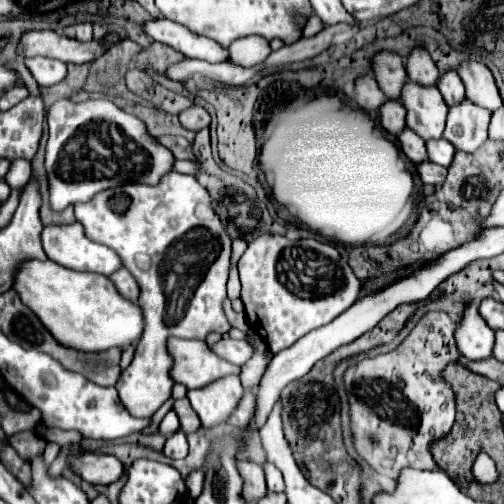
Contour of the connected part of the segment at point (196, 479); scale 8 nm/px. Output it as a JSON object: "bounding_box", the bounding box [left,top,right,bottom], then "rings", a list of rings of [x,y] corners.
{"bounding_box":[185,470,203,498],"rings":[[[197,470],[197,472],[191,472],[185,480],[187,484],[187,490],[189,490],[189,496],[191,498],[197,498],[201,494],[201,488],[203,488],[203,472]]]}

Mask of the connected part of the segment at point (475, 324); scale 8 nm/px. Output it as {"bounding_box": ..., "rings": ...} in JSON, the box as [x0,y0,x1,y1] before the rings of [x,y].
{"bounding_box":[455,302,495,360],"rings":[[[473,302],[463,306],[463,316],[455,328],[457,350],[469,360],[481,360],[491,356],[495,332],[479,316],[479,310]]]}

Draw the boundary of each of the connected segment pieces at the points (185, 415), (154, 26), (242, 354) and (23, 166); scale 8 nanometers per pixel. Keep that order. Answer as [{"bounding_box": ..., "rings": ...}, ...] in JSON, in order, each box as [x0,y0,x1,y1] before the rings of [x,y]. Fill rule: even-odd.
[{"bounding_box":[173,398,201,434],"rings":[[[187,398],[175,400],[175,404],[173,404],[173,410],[177,412],[177,416],[179,416],[179,422],[181,422],[181,430],[183,430],[185,434],[189,434],[189,432],[195,432],[195,430],[201,426],[201,422],[199,422],[199,416],[195,414],[195,410],[191,408],[191,404],[189,404],[189,400],[187,400]]]},{"bounding_box":[143,20,227,62],"rings":[[[149,20],[143,24],[143,30],[153,40],[167,44],[175,50],[179,50],[185,58],[199,58],[205,62],[225,62],[227,50],[221,48],[217,42],[197,36],[185,26],[171,22],[171,20]]]},{"bounding_box":[209,338,253,364],"rings":[[[221,338],[219,342],[211,344],[209,346],[219,358],[231,362],[231,364],[245,364],[251,354],[253,354],[253,348],[247,344],[247,340],[233,340],[233,338]]]},{"bounding_box":[5,159,31,188],"rings":[[[25,159],[13,161],[9,172],[5,176],[8,185],[14,188],[22,188],[27,184],[31,177],[31,164]]]}]

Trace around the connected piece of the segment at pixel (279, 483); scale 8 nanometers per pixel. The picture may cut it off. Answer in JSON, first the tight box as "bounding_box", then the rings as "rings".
{"bounding_box":[263,462,285,492],"rings":[[[265,462],[263,468],[265,468],[265,476],[267,476],[267,488],[271,492],[285,492],[285,482],[283,482],[281,472],[277,472],[277,468],[271,462]]]}

